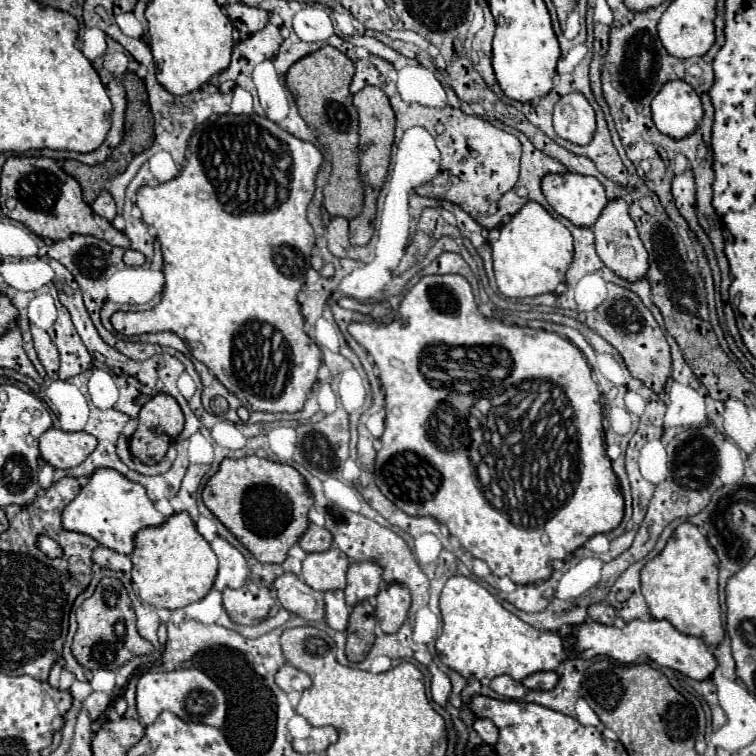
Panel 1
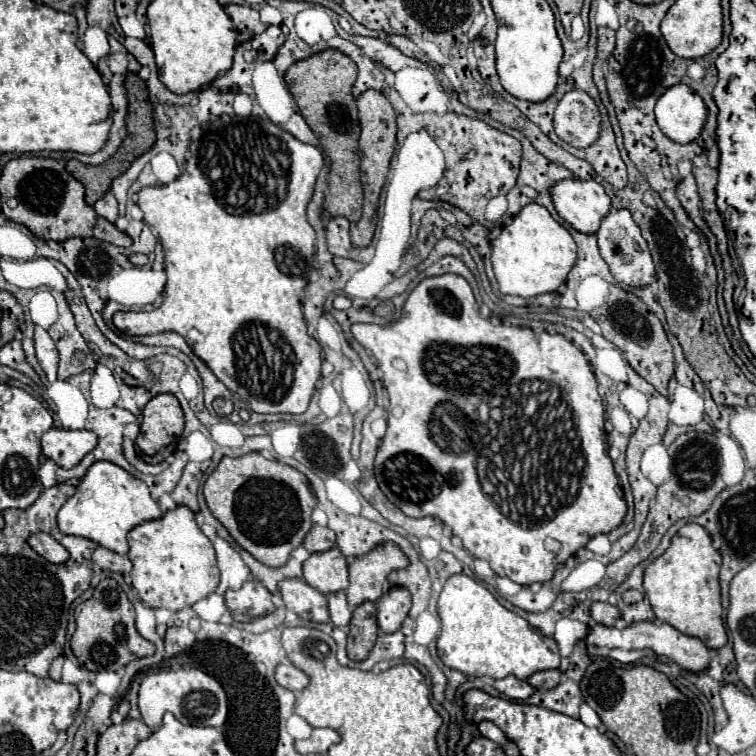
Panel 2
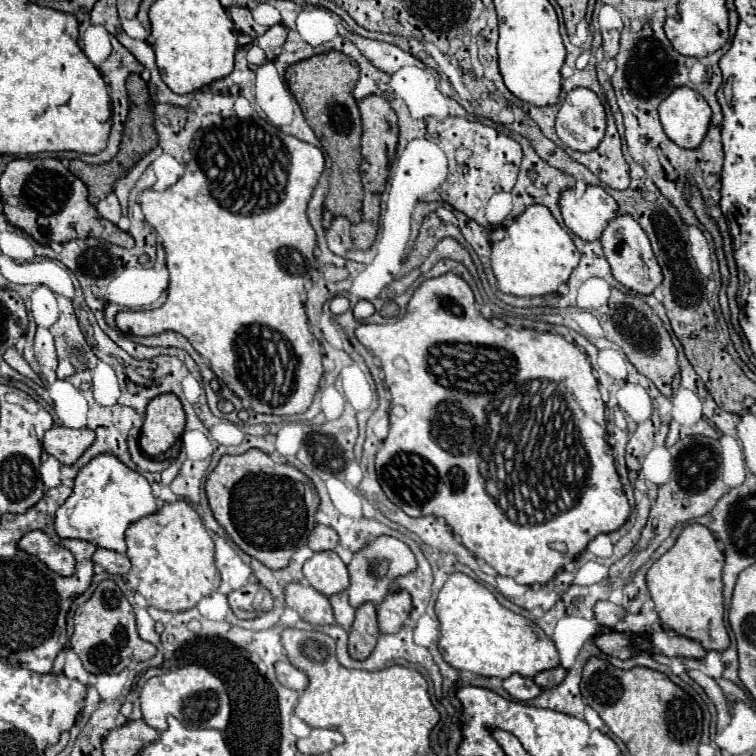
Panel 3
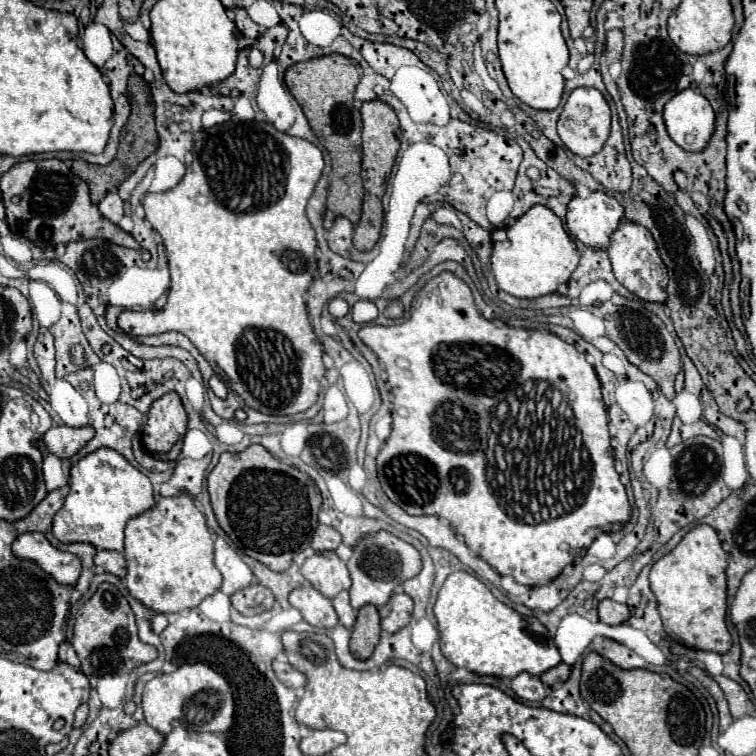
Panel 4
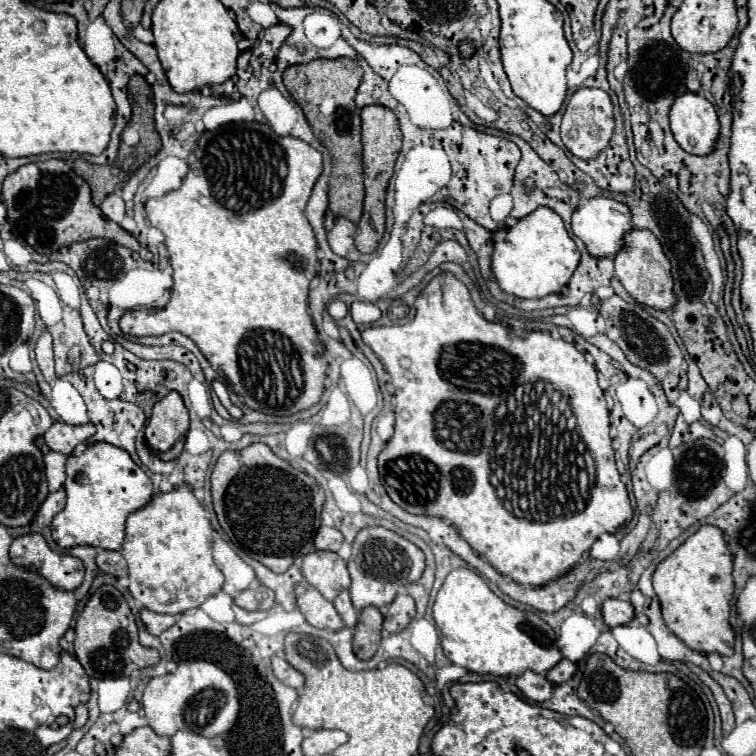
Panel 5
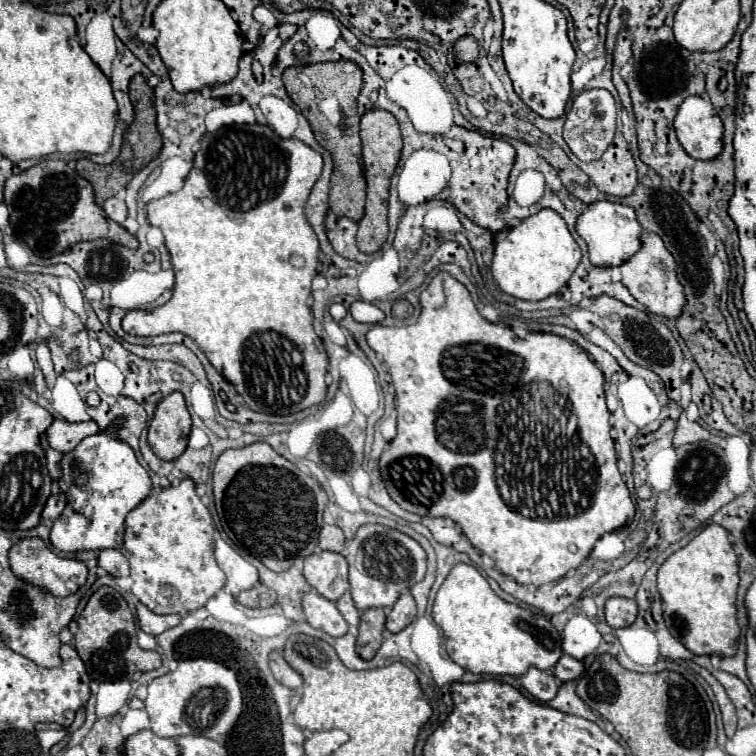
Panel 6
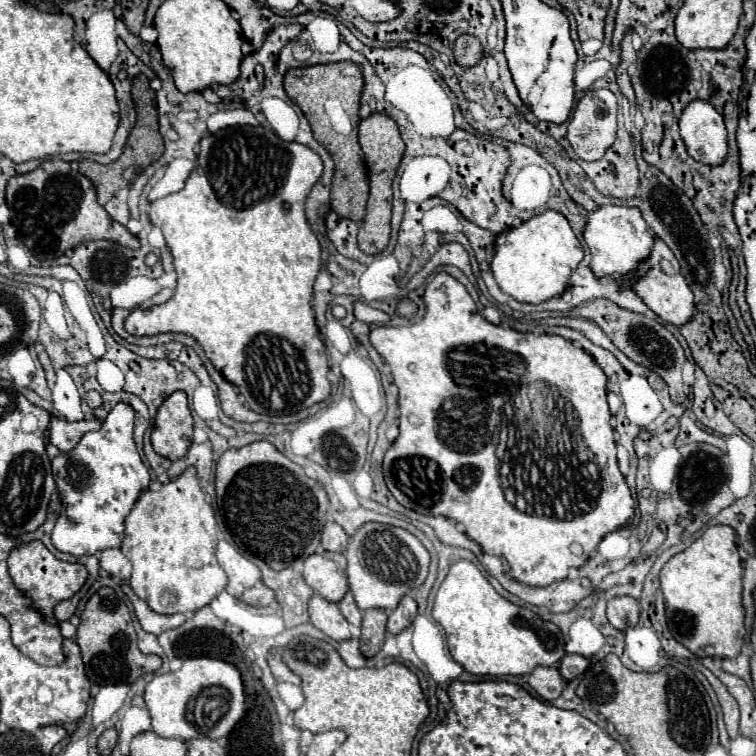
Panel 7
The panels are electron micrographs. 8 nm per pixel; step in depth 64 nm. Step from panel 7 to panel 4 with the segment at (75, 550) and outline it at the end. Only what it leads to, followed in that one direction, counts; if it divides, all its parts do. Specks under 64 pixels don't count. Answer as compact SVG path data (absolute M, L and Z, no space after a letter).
M100 448L84 456L70 470L70 494L64 506L54 516L52 532L64 542L88 542L104 550L124 550L124 528L130 518L136 518L156 504L148 476L130 466L116 450Z

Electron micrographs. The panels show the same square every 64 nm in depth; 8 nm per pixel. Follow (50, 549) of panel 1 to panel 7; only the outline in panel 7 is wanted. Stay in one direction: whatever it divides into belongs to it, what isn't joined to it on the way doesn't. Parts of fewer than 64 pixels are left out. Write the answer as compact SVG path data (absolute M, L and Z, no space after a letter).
M40 540L16 546L10 552L8 568L10 568L10 576L16 582L16 586L20 586L20 590L24 590L36 602L36 608L48 618L48 622L54 622L52 606L56 602L72 598L84 586L88 578L88 570L84 564L72 564L72 562L58 560Z

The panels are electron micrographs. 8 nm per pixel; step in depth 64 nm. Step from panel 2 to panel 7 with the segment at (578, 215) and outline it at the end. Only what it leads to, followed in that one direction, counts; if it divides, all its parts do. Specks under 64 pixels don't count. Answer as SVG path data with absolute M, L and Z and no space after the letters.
M608 204L608 206L600 206L588 214L586 226L584 226L584 240L592 254L592 262L590 262L592 272L596 276L608 276L608 274L620 272L622 282L626 282L630 286L632 282L628 280L628 274L636 270L640 258L646 258L650 254L654 234L648 228L648 224L644 222L640 210L630 208L630 206Z

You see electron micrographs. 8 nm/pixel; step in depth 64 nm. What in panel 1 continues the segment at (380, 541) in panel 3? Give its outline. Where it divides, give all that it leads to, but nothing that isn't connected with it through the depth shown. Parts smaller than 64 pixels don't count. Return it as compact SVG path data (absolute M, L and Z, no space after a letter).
M354 562L348 568L348 586L346 586L346 604L356 606L378 594L382 582L380 566L374 562Z

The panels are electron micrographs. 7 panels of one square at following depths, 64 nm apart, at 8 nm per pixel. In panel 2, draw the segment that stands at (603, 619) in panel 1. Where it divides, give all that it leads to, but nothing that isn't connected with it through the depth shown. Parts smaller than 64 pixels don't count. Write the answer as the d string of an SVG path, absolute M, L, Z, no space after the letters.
M594 602L590 608L590 616L592 620L596 620L598 624L604 626L614 626L614 622L620 618L620 612L616 606L608 604L608 602Z

